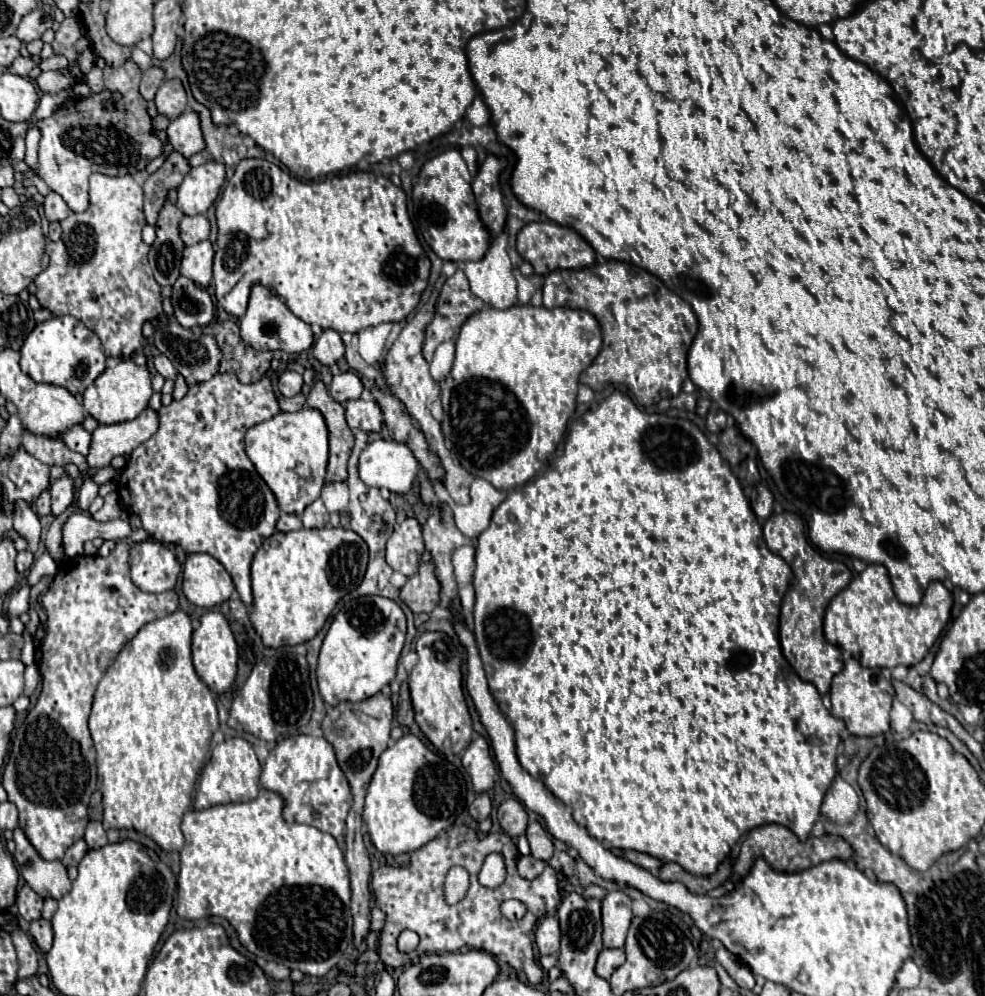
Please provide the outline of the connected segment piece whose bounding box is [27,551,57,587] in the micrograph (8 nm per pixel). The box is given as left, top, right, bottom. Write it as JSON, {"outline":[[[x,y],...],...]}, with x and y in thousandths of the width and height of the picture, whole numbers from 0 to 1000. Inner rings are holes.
{"outline":[[[46,553],[36,565],[34,565],[34,569],[31,569],[31,573],[29,573],[29,579],[27,579],[27,587],[29,589],[34,589],[34,587],[38,587],[40,585],[40,581],[44,579],[44,577],[56,577],[58,575],[58,565],[50,559],[50,555]]]}

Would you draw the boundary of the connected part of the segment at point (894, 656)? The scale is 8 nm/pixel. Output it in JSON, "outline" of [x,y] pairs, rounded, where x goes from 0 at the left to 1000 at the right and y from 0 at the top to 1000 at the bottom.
{"outline":[[[880,567],[854,595],[850,595],[838,615],[838,642],[862,654],[876,670],[903,670],[909,668],[929,668],[947,650],[957,630],[963,623],[968,599],[955,583],[945,583],[937,603],[929,609],[911,603],[901,581],[901,571],[896,567]]]}

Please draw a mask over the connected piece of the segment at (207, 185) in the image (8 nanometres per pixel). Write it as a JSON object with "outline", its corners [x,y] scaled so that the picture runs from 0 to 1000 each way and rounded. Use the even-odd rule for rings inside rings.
{"outline":[[[210,162],[190,174],[182,186],[180,208],[188,216],[210,214],[210,210],[222,198],[224,186],[228,184],[228,166],[222,162]]]}

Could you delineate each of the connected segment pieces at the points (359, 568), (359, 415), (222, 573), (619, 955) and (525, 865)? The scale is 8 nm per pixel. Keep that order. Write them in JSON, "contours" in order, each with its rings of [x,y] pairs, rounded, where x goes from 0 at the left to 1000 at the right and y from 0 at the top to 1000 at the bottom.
{"contours":[[[[328,529],[277,535],[261,551],[255,565],[257,605],[253,623],[269,650],[302,648],[318,642],[342,603],[360,591],[373,569],[373,547],[354,531]]],[[[360,401],[350,409],[350,419],[356,431],[366,433],[385,433],[389,429],[389,417],[385,407],[379,401]]],[[[196,555],[186,567],[186,595],[202,609],[218,609],[239,593],[235,577],[210,555]]],[[[612,953],[612,955],[608,957],[604,976],[608,981],[618,983],[618,981],[622,979],[622,975],[624,975],[628,969],[632,969],[632,965],[635,965],[632,953]]],[[[529,860],[525,870],[527,870],[527,879],[531,883],[543,883],[545,879],[549,879],[549,874],[553,872],[553,864],[547,864],[543,860]]]]}

